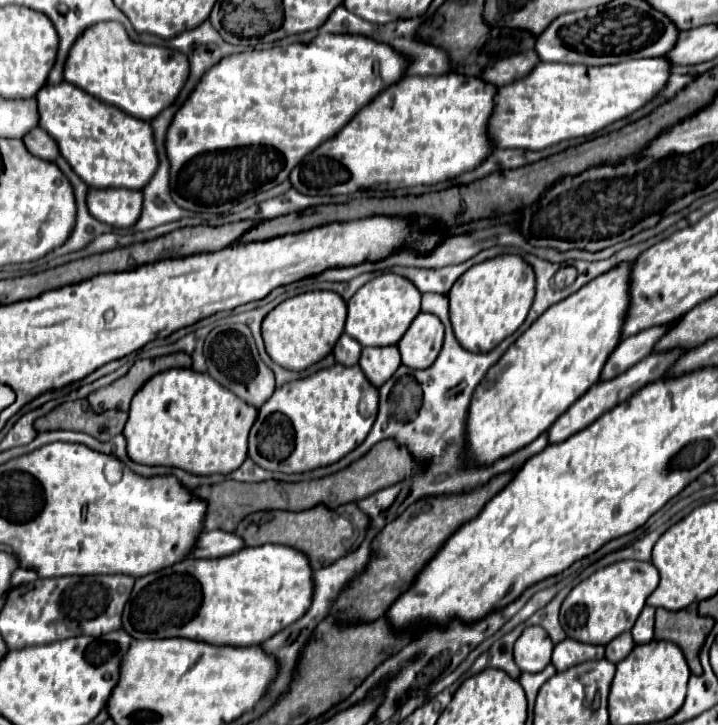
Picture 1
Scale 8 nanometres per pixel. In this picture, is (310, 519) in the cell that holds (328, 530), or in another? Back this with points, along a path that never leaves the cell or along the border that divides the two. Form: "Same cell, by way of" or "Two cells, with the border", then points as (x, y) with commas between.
Same cell, by way of (319, 526)

